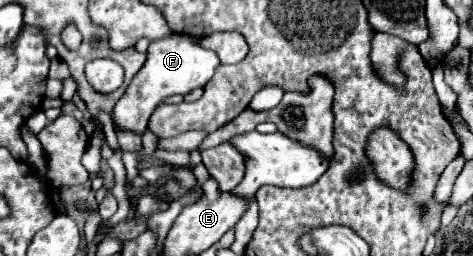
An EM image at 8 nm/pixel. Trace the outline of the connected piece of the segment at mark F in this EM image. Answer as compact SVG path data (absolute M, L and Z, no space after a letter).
M171 34L165 40L151 42L143 68L135 74L129 88L125 90L125 94L121 96L121 100L117 100L117 104L113 108L113 116L115 116L113 124L123 130L143 134L147 128L147 120L153 114L159 100L163 100L171 94L187 94L195 88L203 88L207 84L207 80L213 76L217 64L219 64L217 54L195 44L191 40L191 36Z

